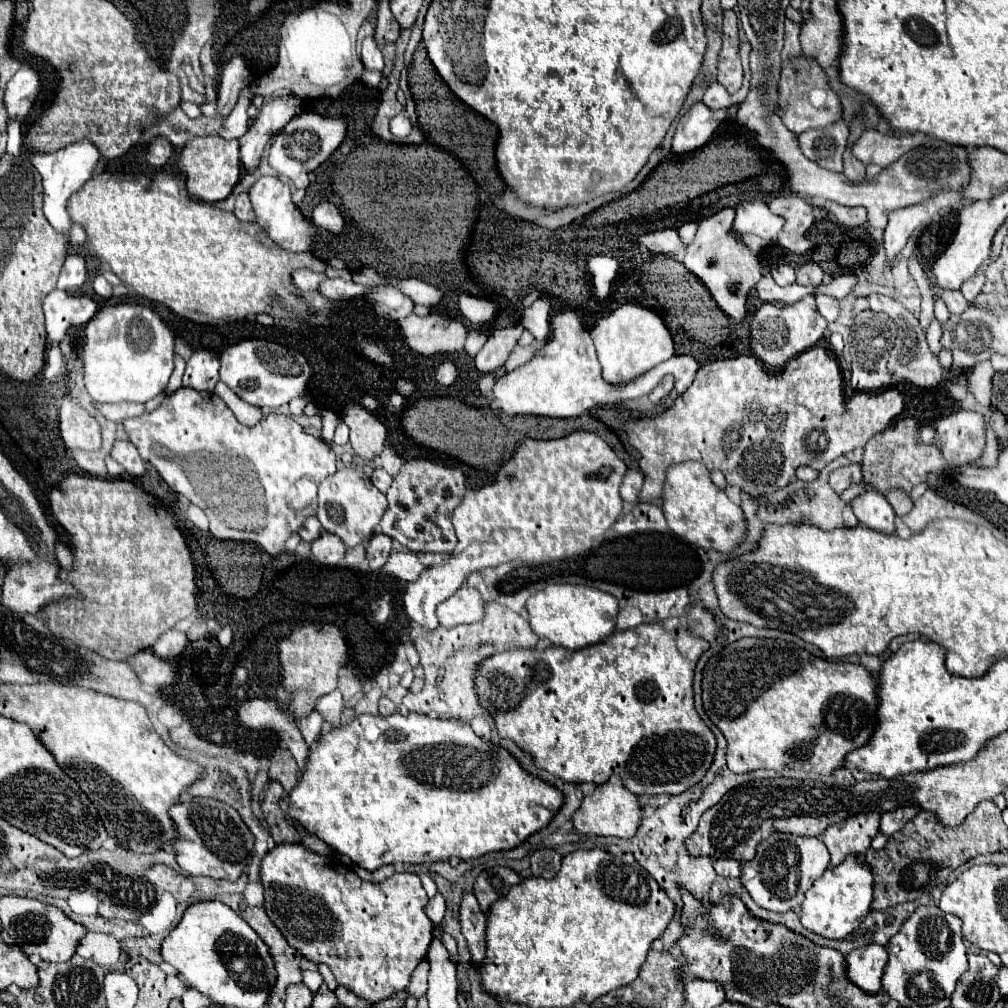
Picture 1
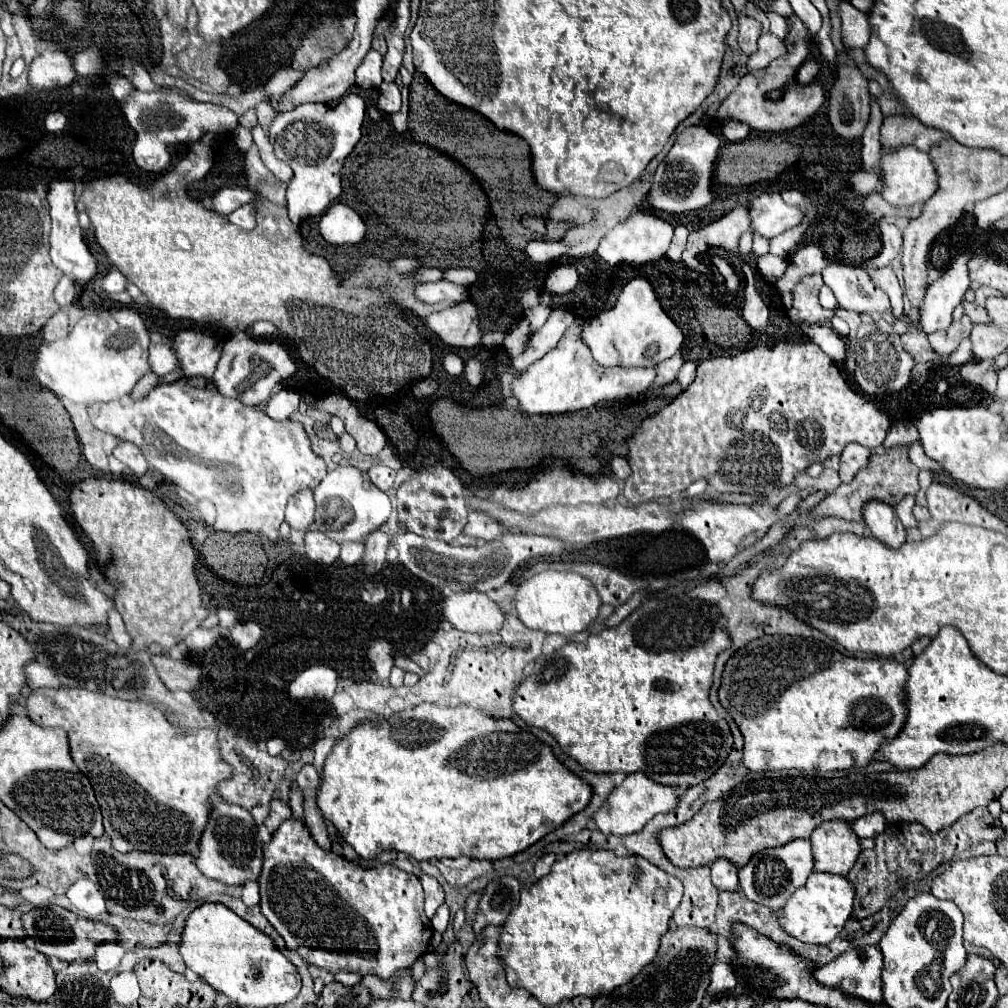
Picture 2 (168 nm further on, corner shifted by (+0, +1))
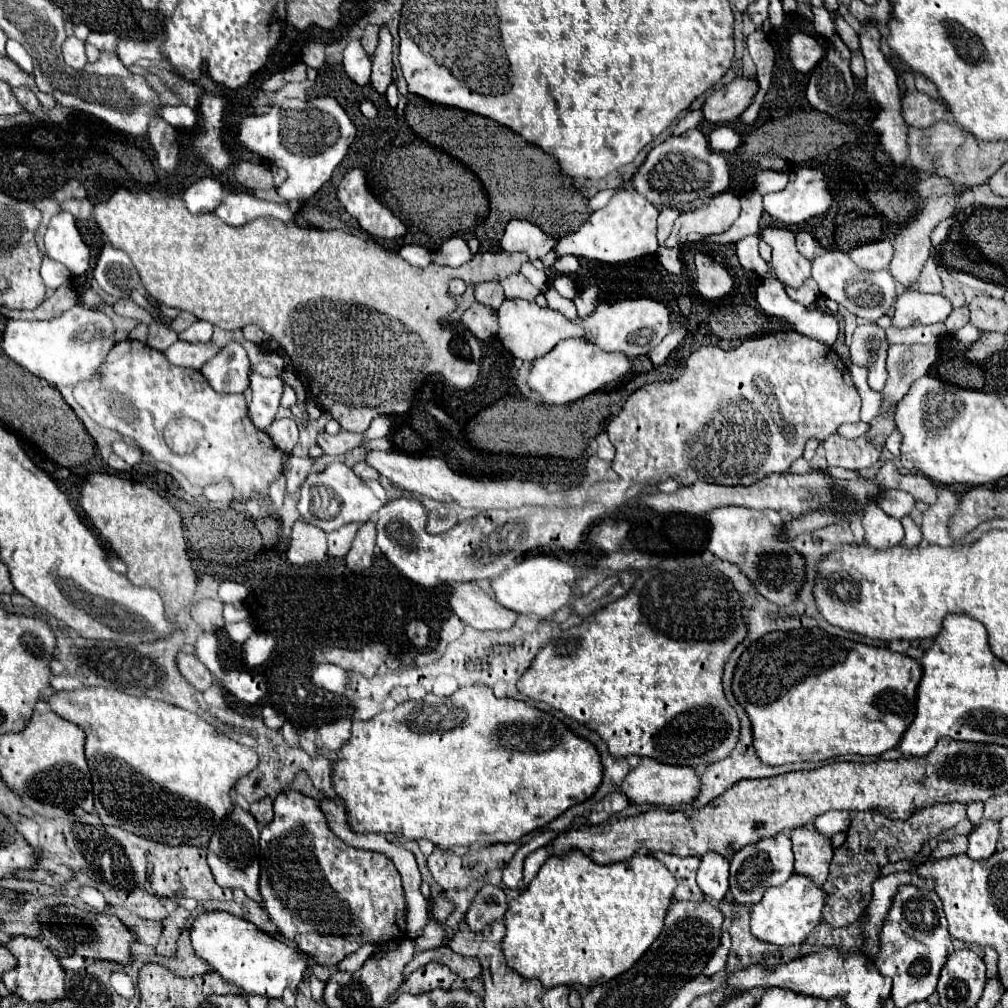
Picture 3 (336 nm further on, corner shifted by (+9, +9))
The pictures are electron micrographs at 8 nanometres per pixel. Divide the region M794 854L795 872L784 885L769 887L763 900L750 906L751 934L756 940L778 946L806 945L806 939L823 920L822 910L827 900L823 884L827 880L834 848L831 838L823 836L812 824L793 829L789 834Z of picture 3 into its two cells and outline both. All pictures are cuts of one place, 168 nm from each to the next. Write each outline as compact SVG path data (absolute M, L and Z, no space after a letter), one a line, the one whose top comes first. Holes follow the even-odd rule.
M812 824L793 829L789 836L794 854L794 873L809 877L816 885L823 886L834 857L831 838L816 832Z
M794 873L784 885L769 887L763 900L750 906L751 934L756 940L778 946L806 945L806 939L823 920L827 892L811 878Z

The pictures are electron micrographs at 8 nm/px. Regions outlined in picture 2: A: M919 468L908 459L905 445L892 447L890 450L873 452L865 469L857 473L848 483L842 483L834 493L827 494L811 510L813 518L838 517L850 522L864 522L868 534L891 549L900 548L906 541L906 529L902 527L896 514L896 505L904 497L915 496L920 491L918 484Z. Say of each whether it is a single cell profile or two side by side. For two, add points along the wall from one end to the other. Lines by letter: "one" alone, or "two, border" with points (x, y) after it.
A: two, border (894, 508), (881, 500), (870, 500), (862, 508), (863, 521)

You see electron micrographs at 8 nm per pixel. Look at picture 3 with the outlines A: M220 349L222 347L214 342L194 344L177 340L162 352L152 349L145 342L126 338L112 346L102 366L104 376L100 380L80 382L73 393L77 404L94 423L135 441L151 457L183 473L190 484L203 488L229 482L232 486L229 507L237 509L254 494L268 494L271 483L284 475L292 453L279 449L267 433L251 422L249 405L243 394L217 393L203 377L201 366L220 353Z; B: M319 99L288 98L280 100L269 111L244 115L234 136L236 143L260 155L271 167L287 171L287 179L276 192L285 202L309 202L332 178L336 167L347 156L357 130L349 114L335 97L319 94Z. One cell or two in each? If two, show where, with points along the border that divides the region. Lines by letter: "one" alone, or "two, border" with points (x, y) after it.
A: two, border (163, 352), (166, 359), (172, 364), (199, 370)
B: one

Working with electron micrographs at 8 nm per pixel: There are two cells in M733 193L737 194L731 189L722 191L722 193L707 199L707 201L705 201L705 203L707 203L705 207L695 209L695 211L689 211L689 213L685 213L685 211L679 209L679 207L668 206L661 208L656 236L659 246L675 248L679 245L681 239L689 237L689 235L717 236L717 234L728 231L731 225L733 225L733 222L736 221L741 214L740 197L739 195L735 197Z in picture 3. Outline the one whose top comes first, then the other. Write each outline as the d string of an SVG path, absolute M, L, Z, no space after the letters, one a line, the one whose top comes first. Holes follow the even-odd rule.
M728 189L707 199L707 205L701 209L689 213L681 210L672 233L667 238L666 247L677 247L681 239L689 235L717 236L728 231L741 214L740 197L735 197L733 193L737 194Z
M664 207L661 208L658 217L658 232L657 240L661 247L666 247L667 238L672 233L675 220L679 218L681 209L679 207Z

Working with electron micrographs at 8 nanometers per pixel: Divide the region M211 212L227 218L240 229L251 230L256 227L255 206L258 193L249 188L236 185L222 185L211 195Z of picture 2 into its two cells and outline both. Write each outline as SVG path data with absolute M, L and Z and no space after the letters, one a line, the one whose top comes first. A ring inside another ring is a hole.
M222 185L211 195L212 207L211 212L227 218L232 211L238 209L244 204L254 204L257 201L258 193L249 188L242 188L236 185Z
M244 204L241 207L238 207L238 209L232 211L230 215L227 215L227 220L236 225L236 227L240 227L240 229L254 229L256 227L254 208L254 204Z

